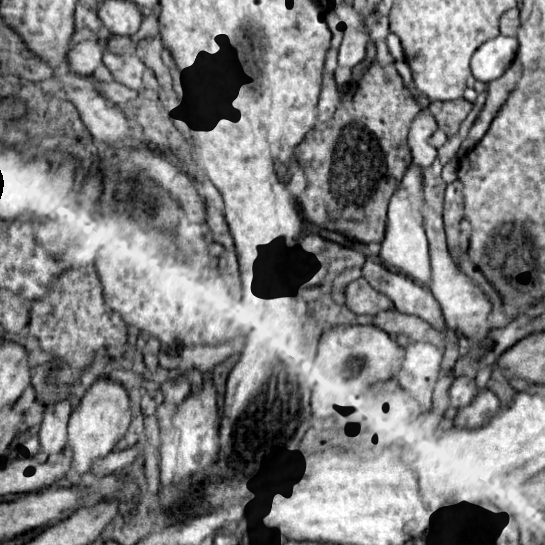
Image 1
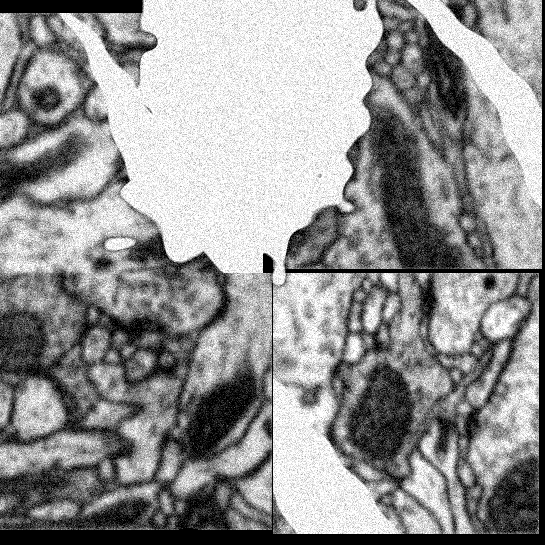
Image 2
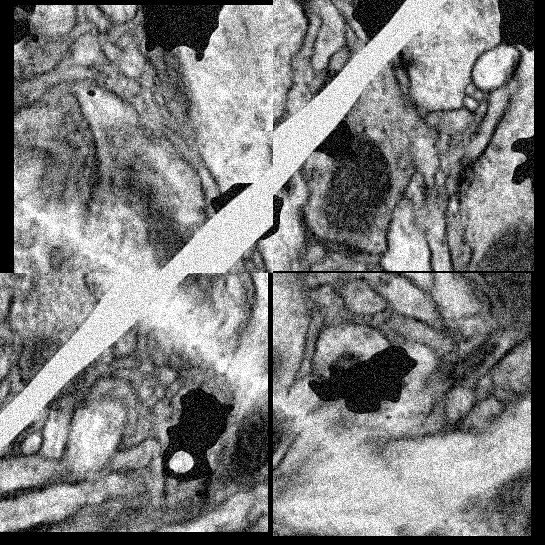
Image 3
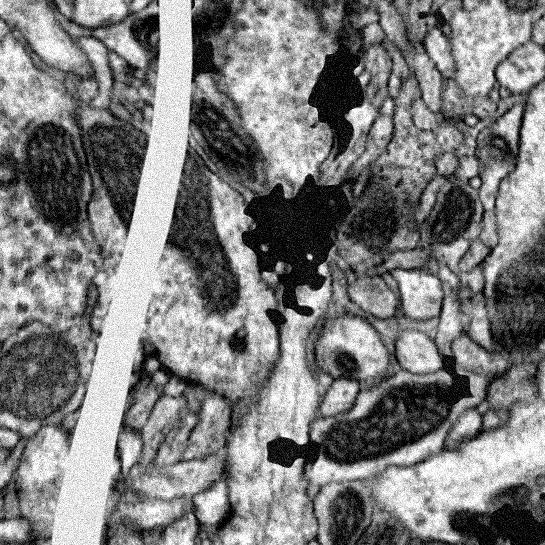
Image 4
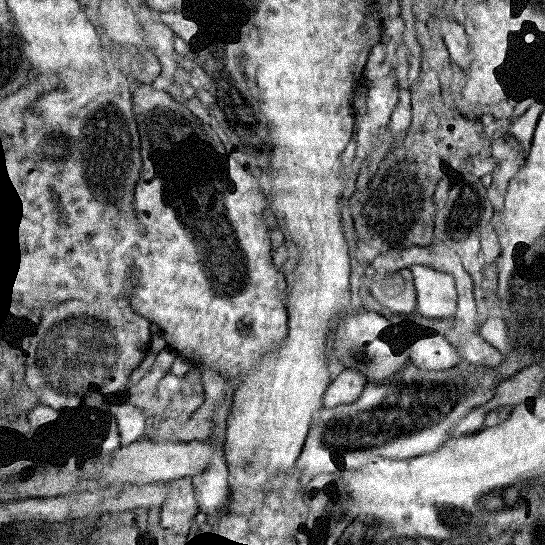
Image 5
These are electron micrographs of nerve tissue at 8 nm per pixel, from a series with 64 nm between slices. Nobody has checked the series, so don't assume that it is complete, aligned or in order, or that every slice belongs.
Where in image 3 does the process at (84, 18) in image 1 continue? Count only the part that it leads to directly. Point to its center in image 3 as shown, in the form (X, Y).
(92, 10)

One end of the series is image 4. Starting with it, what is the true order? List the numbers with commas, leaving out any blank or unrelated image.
4, 5, 2, 3, 1

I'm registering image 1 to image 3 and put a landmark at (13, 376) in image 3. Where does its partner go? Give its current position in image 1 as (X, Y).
(26, 396)

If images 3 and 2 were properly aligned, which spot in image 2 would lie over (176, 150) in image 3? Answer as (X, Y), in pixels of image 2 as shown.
(438, 152)

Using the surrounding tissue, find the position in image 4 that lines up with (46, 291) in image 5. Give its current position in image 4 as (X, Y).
(6, 315)

